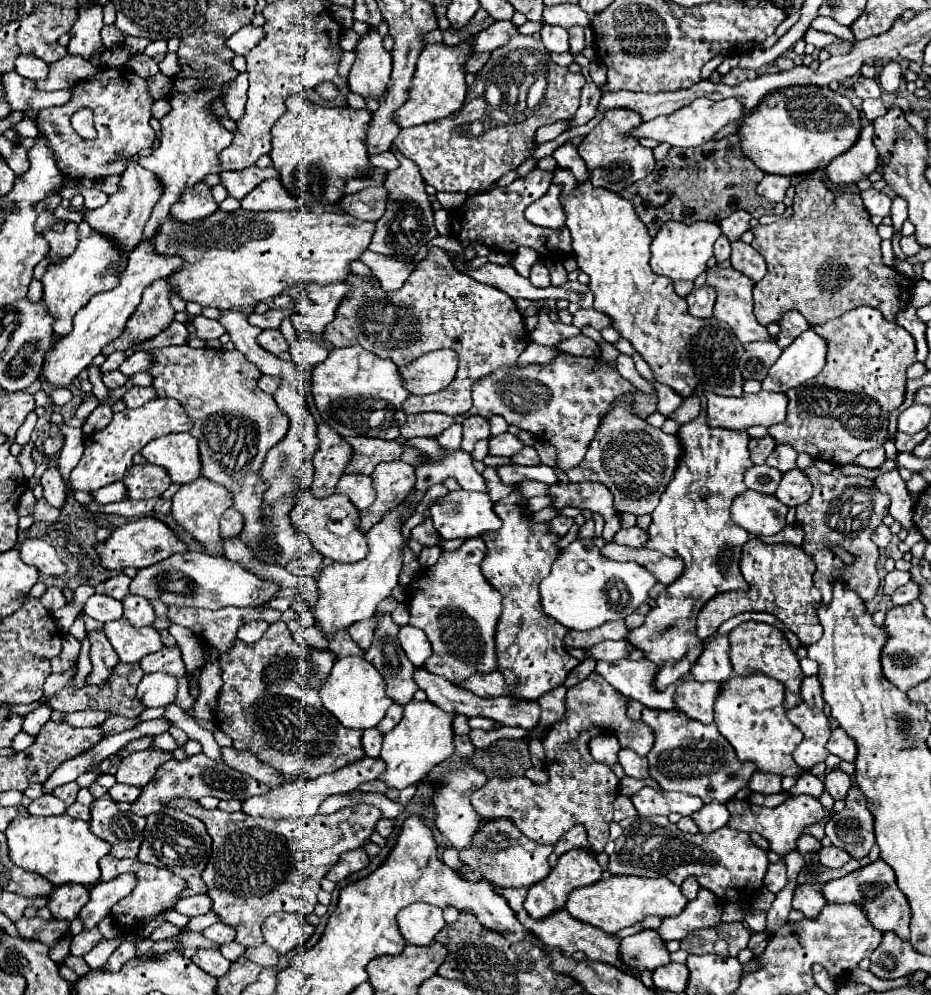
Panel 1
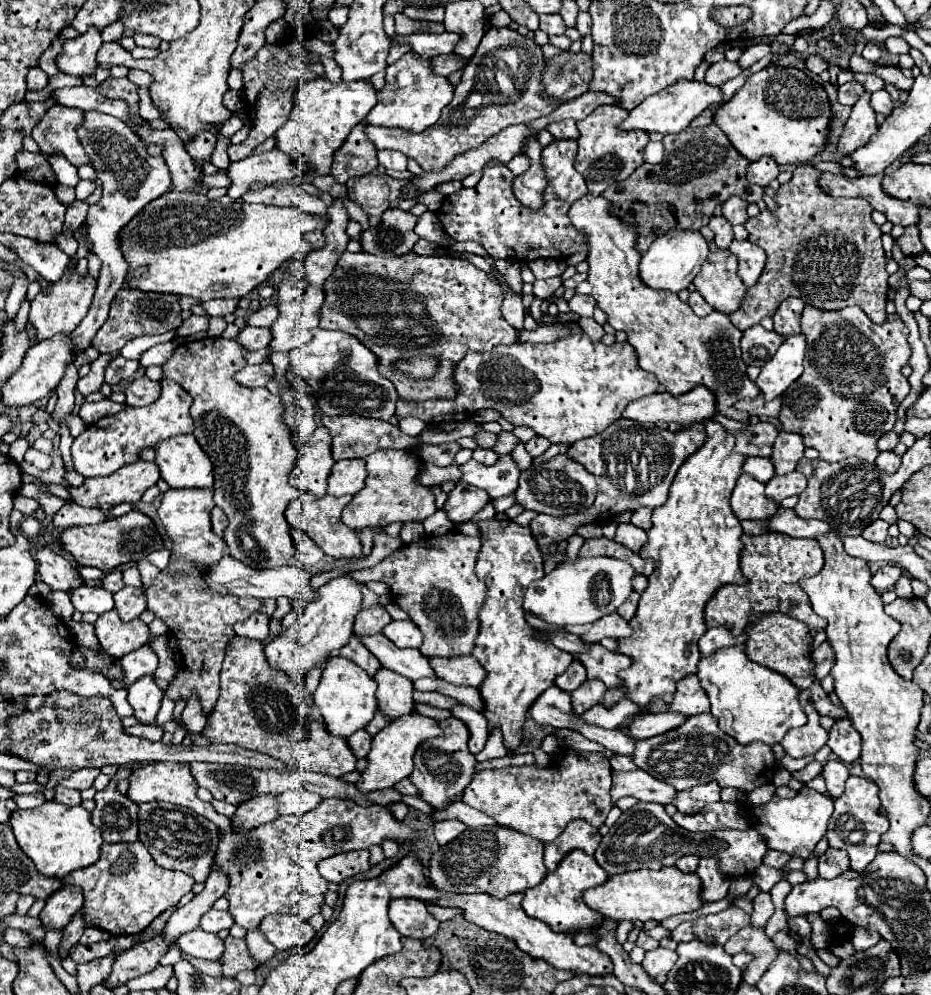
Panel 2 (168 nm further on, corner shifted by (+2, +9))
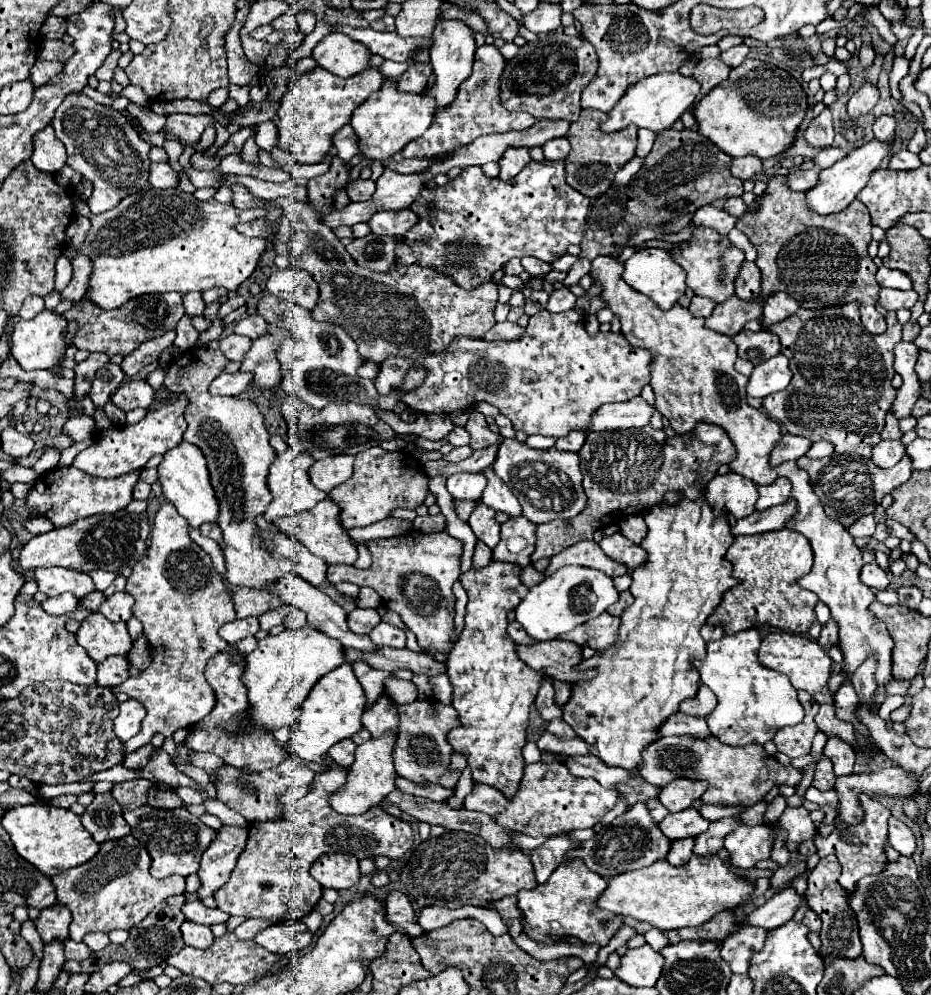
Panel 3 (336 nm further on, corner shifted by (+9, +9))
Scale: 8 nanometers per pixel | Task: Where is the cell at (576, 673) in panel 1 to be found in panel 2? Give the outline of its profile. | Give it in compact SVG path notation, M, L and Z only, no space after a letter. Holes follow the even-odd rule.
M574 661L574 663L556 679L556 687L566 689L566 691L572 691L572 689L578 689L584 679L586 679L586 673L584 673L584 669L582 669L582 663Z

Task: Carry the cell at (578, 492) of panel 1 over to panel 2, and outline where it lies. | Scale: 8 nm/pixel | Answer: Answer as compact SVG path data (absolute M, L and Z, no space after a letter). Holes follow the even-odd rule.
M566 453L546 461L544 465L530 465L530 469L520 471L520 487L516 489L516 503L528 511L560 517L572 515L576 509L590 507L596 497L596 477L590 475L580 463L572 461Z

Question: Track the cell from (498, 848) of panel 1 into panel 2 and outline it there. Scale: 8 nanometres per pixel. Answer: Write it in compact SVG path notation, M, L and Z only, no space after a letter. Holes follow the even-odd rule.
M506 827L466 829L430 857L428 879L444 895L490 893L496 899L504 899L512 893L522 893L530 887L536 887L544 879L548 871L542 861L542 853L544 843L514 829Z

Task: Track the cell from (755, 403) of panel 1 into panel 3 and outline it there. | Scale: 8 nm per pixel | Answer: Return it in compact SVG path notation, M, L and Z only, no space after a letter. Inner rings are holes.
M641 395L623 403L609 403L597 409L597 413L593 413L593 431L645 427L653 413L655 407L645 403Z

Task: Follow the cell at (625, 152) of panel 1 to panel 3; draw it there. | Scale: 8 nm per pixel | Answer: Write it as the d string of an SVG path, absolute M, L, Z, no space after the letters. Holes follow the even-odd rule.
M583 109L579 121L575 121L569 127L569 133L565 135L571 141L571 151L565 159L567 183L591 199L599 197L613 185L615 173L635 155L635 147L637 147L637 127L631 125L623 131L603 133L599 125L601 125L601 117L597 117L595 109Z

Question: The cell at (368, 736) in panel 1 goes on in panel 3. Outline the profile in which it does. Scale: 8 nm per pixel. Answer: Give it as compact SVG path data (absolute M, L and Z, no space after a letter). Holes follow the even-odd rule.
M345 739L345 741L339 741L337 745L333 745L333 749L329 749L329 755L333 757L333 761L341 767L349 767L353 765L353 753L355 753L355 743L351 739Z

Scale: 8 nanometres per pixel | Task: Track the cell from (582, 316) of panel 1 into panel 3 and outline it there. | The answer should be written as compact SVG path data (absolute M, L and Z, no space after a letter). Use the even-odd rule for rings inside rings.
M563 287L559 291L553 291L551 297L549 297L549 303L547 303L547 311L551 311L551 313L569 311L569 309L575 307L575 299L577 297L567 287Z

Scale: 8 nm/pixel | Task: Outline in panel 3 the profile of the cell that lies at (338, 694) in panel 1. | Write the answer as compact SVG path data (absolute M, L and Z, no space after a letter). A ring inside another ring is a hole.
M343 663L337 669L329 671L325 677L321 677L321 681L317 681L317 685L313 685L311 693L303 701L301 717L293 731L293 739L289 741L291 753L305 761L323 761L323 755L333 743L347 739L363 729L361 713L365 711L365 705L367 697L349 663Z

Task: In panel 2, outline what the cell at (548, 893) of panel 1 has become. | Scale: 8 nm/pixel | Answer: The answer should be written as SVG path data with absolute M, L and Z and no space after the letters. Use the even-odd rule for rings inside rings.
M572 851L564 857L564 861L558 865L558 869L554 873L548 873L544 877L544 881L540 885L524 891L522 909L526 911L526 915L544 921L556 933L594 931L594 929L598 929L600 921L604 921L604 915L590 909L584 903L582 893L590 887L602 885L606 879L608 879L608 873L604 873L604 869L600 869L600 865L596 863L594 857L590 857L582 851Z

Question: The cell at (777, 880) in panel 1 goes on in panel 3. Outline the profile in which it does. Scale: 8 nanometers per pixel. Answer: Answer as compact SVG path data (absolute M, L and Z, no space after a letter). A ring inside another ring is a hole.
M777 839L773 845L773 851L771 851L771 861L775 861L779 867L785 867L789 863L789 855L791 853L785 849L785 843Z

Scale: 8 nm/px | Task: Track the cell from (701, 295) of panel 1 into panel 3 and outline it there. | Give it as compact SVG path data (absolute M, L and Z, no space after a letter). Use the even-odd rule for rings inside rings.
M693 297L691 299L691 305L689 305L689 311L693 313L693 315L697 315L697 317L709 317L711 313L713 313L713 309L715 309L715 301L711 301L711 299L705 299L705 297Z

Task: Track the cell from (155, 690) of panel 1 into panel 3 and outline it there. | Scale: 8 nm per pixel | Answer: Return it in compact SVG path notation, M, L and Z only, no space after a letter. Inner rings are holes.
M127 699L121 703L121 713L115 719L113 731L121 741L127 741L141 731L143 719L145 719L145 707L137 699Z

